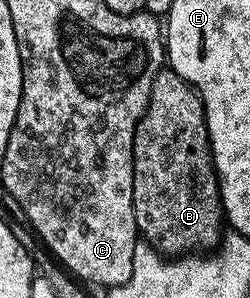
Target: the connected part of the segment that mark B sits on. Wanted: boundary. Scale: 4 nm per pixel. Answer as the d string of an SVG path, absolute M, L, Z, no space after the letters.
M171 67L161 68L150 87L148 106L140 116L134 131L132 148L134 167L134 215L139 236L157 253L171 259L193 251L204 251L221 236L226 225L224 208L220 202L220 186L212 162L212 148L208 146L208 128L204 122L204 105L196 90L180 78Z

